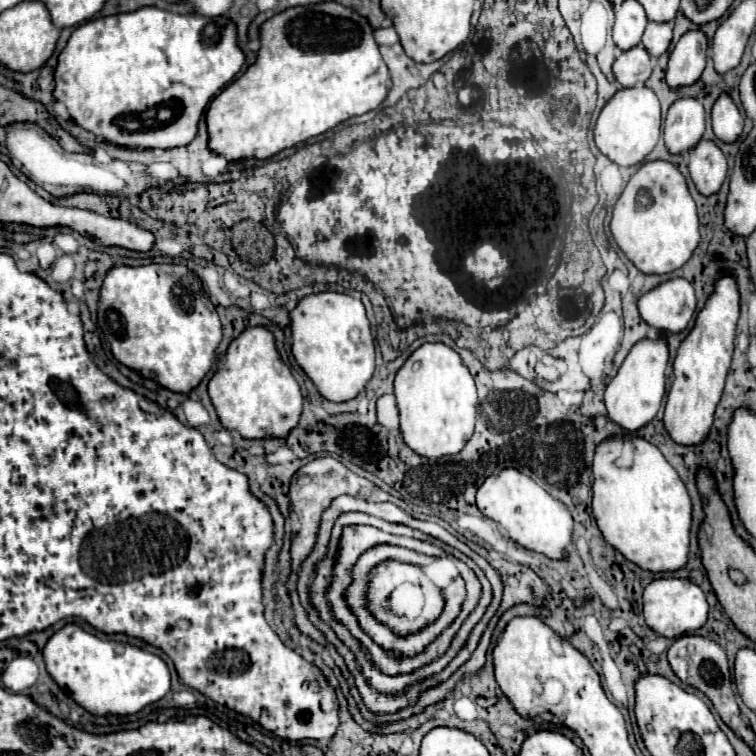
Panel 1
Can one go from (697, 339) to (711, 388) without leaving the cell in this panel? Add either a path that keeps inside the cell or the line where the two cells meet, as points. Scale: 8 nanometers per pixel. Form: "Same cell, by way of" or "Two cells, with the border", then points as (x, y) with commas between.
Same cell, by way of (699, 358)

